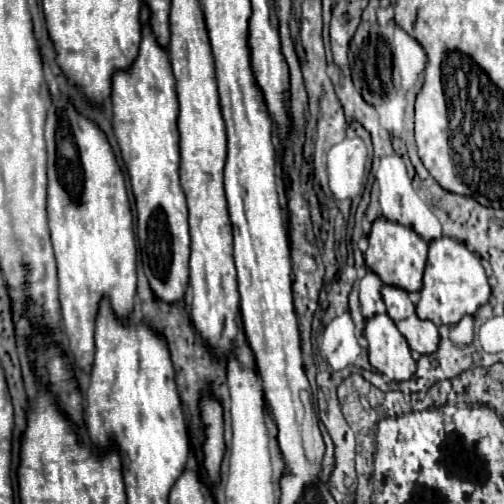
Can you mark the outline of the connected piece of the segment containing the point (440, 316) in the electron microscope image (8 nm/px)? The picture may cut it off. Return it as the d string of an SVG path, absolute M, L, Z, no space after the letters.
M437 238L429 244L429 260L423 276L421 298L417 302L417 316L423 320L431 320L435 326L441 324L457 324L463 316L473 316L477 308L489 302L491 286L487 282L485 268L477 254L467 250L465 244L453 238Z

